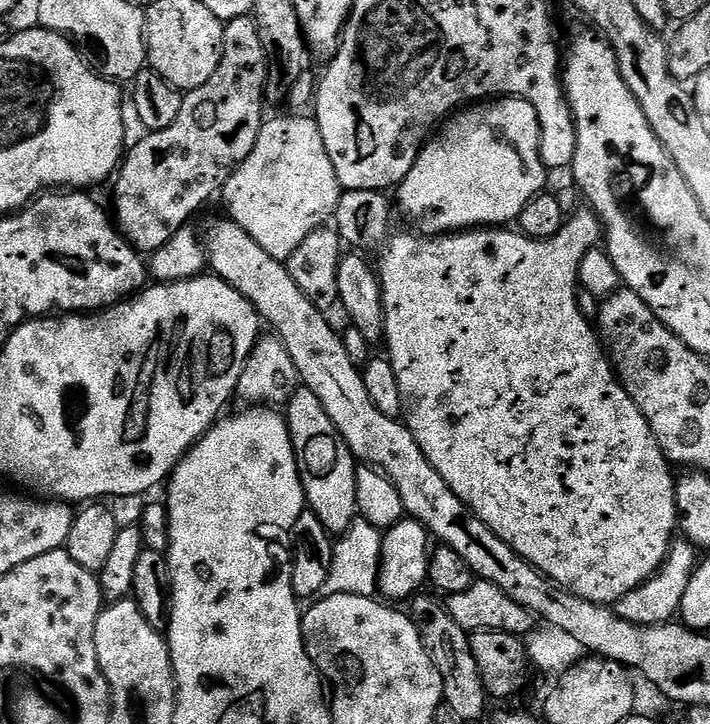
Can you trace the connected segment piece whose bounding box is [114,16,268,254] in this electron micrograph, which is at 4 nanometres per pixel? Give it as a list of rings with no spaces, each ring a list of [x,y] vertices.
[[[243,16],[242,18],[234,18],[227,21],[224,25],[224,57],[222,62],[218,62],[218,70],[214,70],[214,74],[210,74],[210,78],[206,82],[202,82],[202,86],[198,86],[194,91],[187,93],[182,102],[182,110],[178,110],[178,118],[174,118],[174,122],[170,122],[170,126],[166,126],[166,130],[161,132],[150,132],[138,146],[127,149],[126,155],[118,169],[116,180],[116,216],[114,212],[114,223],[121,236],[141,254],[151,254],[166,246],[166,242],[170,242],[170,238],[179,228],[185,227],[189,223],[188,220],[212,195],[219,193],[223,184],[232,176],[232,172],[240,165],[241,162],[248,157],[250,150],[254,150],[254,142],[258,142],[258,134],[262,117],[265,115],[266,101],[264,99],[264,83],[268,77],[268,55],[262,46],[262,37],[258,35],[258,26],[252,16]]]

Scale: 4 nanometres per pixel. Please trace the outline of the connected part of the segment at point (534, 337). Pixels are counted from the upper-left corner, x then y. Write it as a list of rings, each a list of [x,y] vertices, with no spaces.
[[[354,190],[354,191],[353,191],[353,192],[350,192],[350,191],[345,191],[345,192],[344,192],[344,193],[343,193],[343,195],[341,195],[341,198],[340,198],[340,205],[338,205],[338,206],[337,206],[337,208],[336,208],[336,213],[335,213],[335,215],[336,215],[336,216],[337,216],[337,217],[338,217],[338,219],[339,219],[339,218],[340,218],[340,224],[339,224],[339,223],[338,223],[338,231],[339,231],[339,233],[340,233],[340,235],[341,235],[341,237],[342,237],[342,240],[343,240],[343,243],[344,243],[344,244],[345,244],[345,245],[348,245],[348,244],[352,244],[352,245],[348,245],[348,246],[351,246],[351,247],[352,247],[352,248],[353,248],[353,249],[356,249],[356,250],[365,250],[365,249],[364,249],[364,248],[380,248],[380,247],[382,247],[382,246],[383,246],[383,244],[384,244],[384,243],[385,243],[385,244],[384,244],[384,249],[382,249],[382,250],[381,250],[381,252],[380,252],[380,256],[381,256],[381,258],[382,258],[382,259],[384,259],[384,261],[382,261],[382,262],[381,262],[381,264],[378,264],[378,275],[379,275],[379,277],[380,277],[380,285],[381,285],[381,286],[382,286],[382,306],[383,306],[383,307],[384,307],[384,339],[383,339],[383,343],[384,343],[384,344],[385,344],[385,345],[387,345],[387,344],[388,344],[388,352],[387,352],[387,351],[386,351],[386,358],[387,358],[387,359],[388,359],[388,360],[389,360],[389,362],[390,362],[390,363],[391,363],[391,364],[392,364],[392,365],[393,365],[393,366],[394,366],[394,375],[396,375],[396,376],[397,376],[397,378],[398,378],[398,391],[400,391],[400,393],[402,393],[402,406],[403,406],[403,407],[404,407],[404,411],[403,411],[403,413],[402,413],[402,420],[403,420],[403,423],[405,423],[405,424],[407,424],[407,425],[408,425],[408,429],[409,429],[409,430],[410,430],[410,434],[414,434],[414,438],[415,438],[415,439],[416,439],[416,441],[417,441],[417,442],[418,442],[418,446],[419,446],[419,447],[420,447],[420,449],[421,449],[421,450],[422,450],[422,454],[426,454],[426,458],[427,458],[427,459],[428,459],[428,461],[429,461],[429,462],[430,462],[430,466],[434,466],[434,470],[438,470],[438,474],[442,474],[442,482],[446,482],[446,486],[450,486],[450,490],[454,490],[454,494],[458,494],[458,498],[462,498],[462,502],[463,502],[463,503],[464,503],[464,505],[466,505],[466,507],[468,507],[468,508],[471,508],[471,510],[472,510],[472,512],[473,512],[473,514],[474,514],[474,515],[476,515],[476,516],[477,516],[477,517],[478,517],[478,518],[482,518],[482,522],[486,522],[486,526],[490,526],[490,530],[494,530],[494,534],[498,534],[498,538],[502,538],[502,542],[506,542],[506,543],[507,543],[507,544],[508,544],[508,545],[510,545],[510,547],[511,547],[511,548],[512,548],[512,549],[513,549],[513,550],[514,550],[514,551],[515,551],[515,552],[516,552],[516,553],[518,553],[518,554],[519,554],[519,555],[520,555],[520,557],[521,557],[521,558],[523,558],[523,560],[527,560],[527,561],[528,561],[528,563],[529,563],[529,564],[532,564],[532,565],[534,565],[534,567],[535,567],[535,568],[537,568],[537,570],[539,570],[539,572],[541,572],[541,573],[542,573],[542,574],[543,574],[543,575],[544,575],[544,576],[546,576],[546,577],[548,577],[548,579],[549,579],[549,580],[553,580],[553,581],[554,581],[554,583],[556,583],[556,585],[557,585],[557,586],[559,586],[559,587],[560,587],[560,588],[561,588],[561,589],[564,589],[564,590],[567,590],[567,591],[570,591],[570,592],[573,592],[573,594],[574,594],[574,595],[575,595],[575,596],[581,596],[581,597],[582,597],[582,598],[586,598],[586,599],[587,599],[587,600],[589,600],[589,601],[590,601],[590,602],[594,602],[594,603],[595,603],[595,604],[606,604],[606,605],[609,605],[609,606],[612,606],[612,605],[615,605],[615,603],[616,603],[616,601],[617,601],[617,600],[620,600],[620,599],[621,599],[621,598],[622,598],[622,597],[623,597],[623,596],[625,596],[625,595],[626,595],[626,594],[630,594],[630,593],[631,593],[631,592],[633,592],[633,590],[635,590],[635,589],[636,589],[636,588],[637,588],[637,586],[639,586],[639,585],[640,585],[640,584],[645,584],[645,583],[646,583],[646,582],[647,582],[647,580],[648,580],[648,579],[649,579],[649,578],[651,578],[651,576],[655,576],[655,575],[656,575],[656,573],[657,573],[657,572],[659,572],[659,571],[660,571],[660,566],[661,566],[661,564],[663,564],[663,562],[664,562],[664,559],[666,559],[666,558],[667,558],[667,556],[668,556],[668,549],[669,549],[669,548],[671,548],[671,547],[672,547],[672,545],[673,545],[673,543],[674,543],[674,537],[675,537],[675,536],[676,536],[676,535],[677,535],[677,532],[678,532],[678,521],[677,521],[677,518],[676,518],[676,476],[675,476],[675,475],[674,475],[674,468],[673,468],[673,465],[672,465],[672,464],[671,464],[671,463],[670,463],[670,461],[668,461],[668,460],[667,460],[667,458],[665,458],[665,457],[664,457],[664,452],[663,452],[663,451],[662,451],[662,449],[660,449],[660,447],[659,447],[659,446],[658,446],[658,442],[657,442],[657,441],[656,441],[656,439],[655,439],[655,438],[654,438],[654,434],[653,434],[653,433],[652,433],[652,431],[651,431],[651,430],[650,430],[650,426],[649,426],[649,425],[648,425],[648,423],[647,423],[647,422],[646,422],[646,418],[645,418],[645,417],[644,417],[644,415],[643,415],[643,414],[642,414],[642,410],[638,410],[638,406],[634,406],[634,402],[633,402],[633,401],[632,401],[632,399],[631,399],[631,398],[630,398],[630,394],[626,394],[626,390],[625,390],[625,389],[624,389],[624,388],[623,388],[623,386],[622,386],[622,385],[621,385],[621,384],[620,384],[620,379],[618,379],[618,377],[617,377],[617,376],[616,376],[616,371],[614,371],[614,369],[613,369],[613,368],[612,368],[612,361],[611,361],[611,360],[609,360],[609,358],[608,358],[608,354],[607,354],[607,352],[605,352],[605,350],[604,350],[604,346],[603,346],[603,344],[601,344],[601,343],[600,343],[600,338],[599,338],[599,335],[598,335],[598,332],[597,332],[597,329],[596,329],[596,328],[595,328],[595,327],[593,327],[593,325],[592,325],[592,324],[591,324],[591,323],[590,323],[590,322],[589,322],[589,321],[588,321],[588,320],[587,320],[587,319],[586,319],[586,317],[585,317],[585,316],[584,316],[584,315],[583,315],[583,314],[581,314],[581,312],[580,312],[580,311],[579,311],[579,310],[578,310],[578,302],[577,302],[577,301],[576,301],[576,294],[577,294],[577,291],[578,291],[578,281],[579,281],[579,279],[580,279],[580,263],[581,263],[581,262],[582,262],[582,261],[583,261],[583,260],[584,260],[584,259],[586,259],[586,257],[587,257],[587,256],[588,256],[588,255],[589,255],[589,253],[591,253],[591,252],[588,252],[588,251],[590,251],[590,250],[591,250],[591,248],[592,248],[592,247],[594,247],[594,246],[595,246],[595,244],[596,244],[596,243],[598,243],[598,242],[599,242],[599,243],[601,243],[601,240],[602,240],[602,225],[601,225],[601,222],[600,222],[600,220],[599,220],[599,218],[598,218],[598,217],[596,217],[596,214],[595,214],[595,212],[593,212],[593,211],[592,211],[592,209],[591,209],[591,208],[589,208],[589,207],[587,207],[587,206],[584,206],[584,207],[581,207],[581,208],[580,208],[580,209],[579,209],[579,210],[577,210],[577,211],[576,211],[576,212],[575,212],[575,213],[573,213],[573,214],[572,214],[572,215],[569,215],[569,216],[568,216],[568,217],[567,217],[567,220],[566,220],[566,223],[565,223],[565,225],[564,225],[564,228],[563,228],[563,229],[562,229],[562,230],[558,230],[558,234],[554,234],[554,238],[550,238],[550,239],[549,239],[549,240],[531,240],[531,239],[530,239],[530,237],[528,237],[528,236],[525,236],[525,235],[524,235],[524,233],[523,233],[523,232],[521,232],[521,231],[519,231],[519,230],[513,230],[513,232],[508,232],[508,231],[512,231],[512,230],[509,230],[509,229],[508,229],[508,228],[507,228],[507,227],[504,227],[504,226],[481,226],[481,227],[478,227],[478,228],[473,228],[473,229],[471,229],[471,230],[465,230],[465,231],[463,231],[463,232],[454,232],[454,233],[451,233],[451,234],[445,234],[445,235],[442,235],[442,236],[433,236],[433,237],[431,237],[431,238],[425,238],[425,237],[424,237],[424,236],[423,236],[423,235],[420,235],[420,234],[415,234],[415,235],[416,235],[416,236],[411,236],[411,234],[410,234],[410,233],[408,233],[408,232],[404,232],[404,233],[402,233],[402,234],[401,234],[401,236],[392,236],[392,237],[390,237],[390,238],[389,238],[389,240],[388,240],[388,235],[390,235],[390,234],[391,234],[391,232],[392,232],[392,212],[393,212],[393,216],[394,216],[394,208],[393,208],[393,205],[392,205],[392,208],[391,208],[391,206],[390,206],[390,205],[388,205],[388,200],[387,200],[387,198],[386,198],[386,197],[387,197],[387,195],[385,195],[385,193],[384,193],[384,192],[371,192],[371,191],[370,191],[370,190]]]

